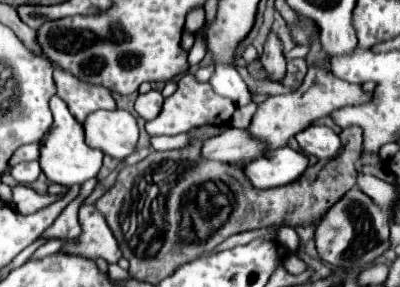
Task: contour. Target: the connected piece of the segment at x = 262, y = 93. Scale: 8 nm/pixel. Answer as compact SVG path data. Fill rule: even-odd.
M237 65L236 68L239 74L242 76L244 82L246 82L248 89L251 92L256 92L256 94L252 94L252 101L256 104L263 102L267 98L267 95L268 96L280 95L280 94L291 93L294 91L285 87L282 83L279 82L256 81L248 74L246 68Z

